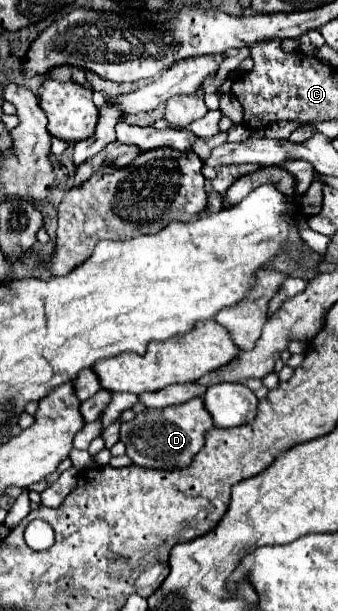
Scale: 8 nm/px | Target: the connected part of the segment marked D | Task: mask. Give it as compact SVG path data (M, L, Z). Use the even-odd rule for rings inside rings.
M191 398L185 404L143 410L131 422L121 424L121 442L127 446L131 462L139 468L179 470L193 462L193 456L205 446L205 434L211 428L215 428L215 422L207 414L203 398Z

